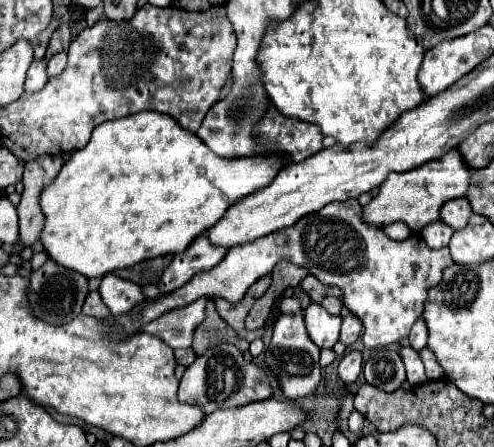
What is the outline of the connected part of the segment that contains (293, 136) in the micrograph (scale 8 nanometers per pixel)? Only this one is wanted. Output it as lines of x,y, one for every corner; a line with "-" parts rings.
269,105
267,115
255,127
255,133
269,149
279,149
291,155
293,161
303,161
315,155
323,145
323,135
317,125
283,117
275,105

